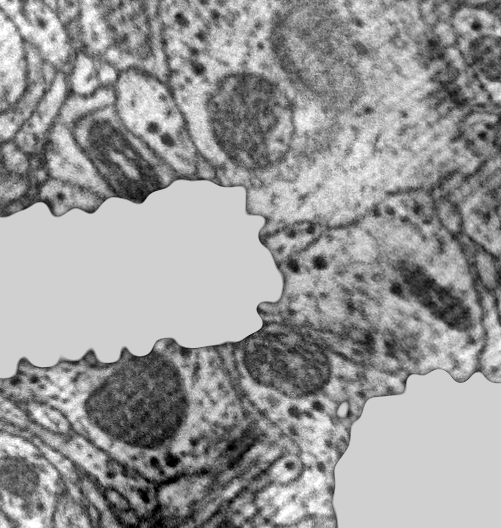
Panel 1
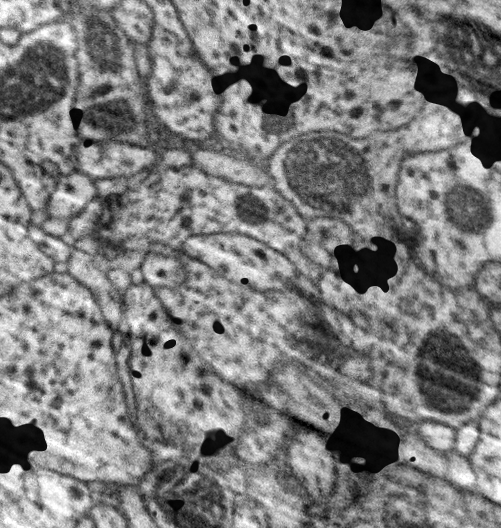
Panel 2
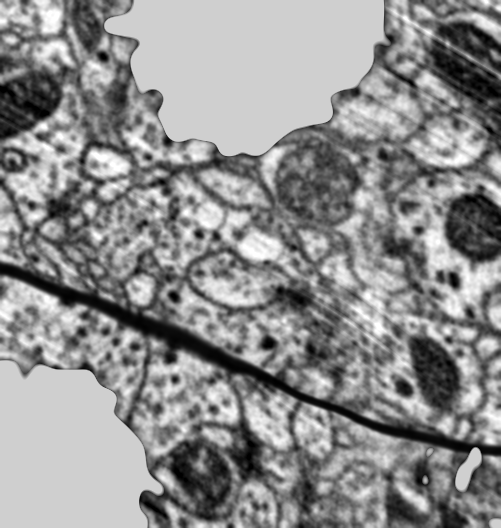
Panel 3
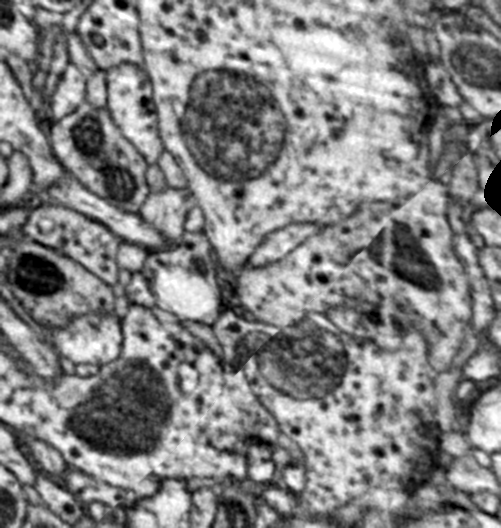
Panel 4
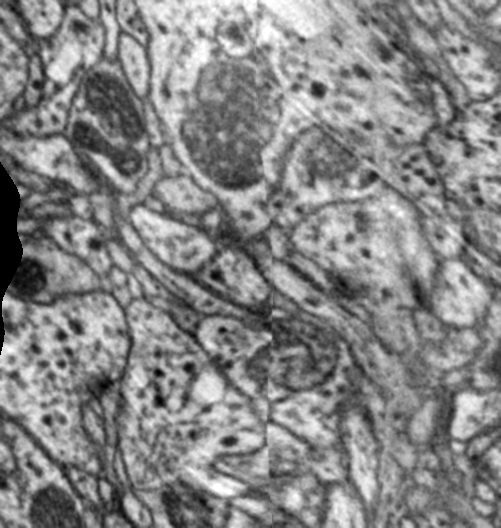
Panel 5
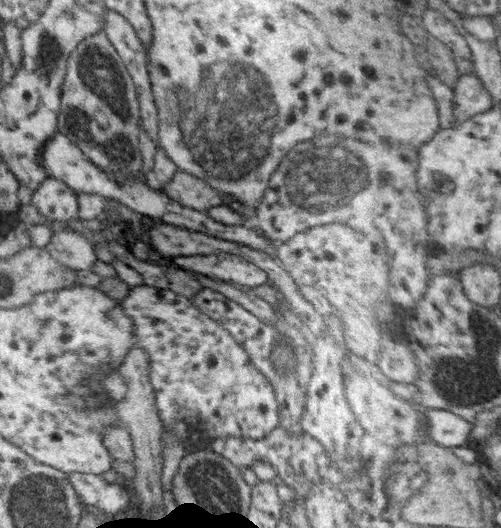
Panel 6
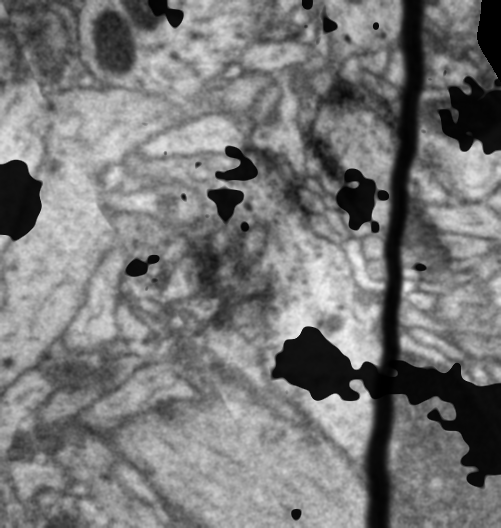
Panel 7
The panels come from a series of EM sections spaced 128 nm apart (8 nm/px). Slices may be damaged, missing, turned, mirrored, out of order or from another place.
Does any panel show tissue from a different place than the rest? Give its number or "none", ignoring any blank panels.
7

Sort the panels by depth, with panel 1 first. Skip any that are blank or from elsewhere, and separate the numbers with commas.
1, 4, 5, 6, 2, 3

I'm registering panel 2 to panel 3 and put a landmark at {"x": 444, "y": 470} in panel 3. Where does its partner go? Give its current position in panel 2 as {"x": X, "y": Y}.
{"x": 448, "y": 489}

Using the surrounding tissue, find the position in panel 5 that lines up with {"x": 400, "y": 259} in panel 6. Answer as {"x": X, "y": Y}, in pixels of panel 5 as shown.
{"x": 417, "y": 230}

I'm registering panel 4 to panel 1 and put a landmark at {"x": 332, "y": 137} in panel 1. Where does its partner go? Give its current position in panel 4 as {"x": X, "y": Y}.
{"x": 317, "y": 148}

